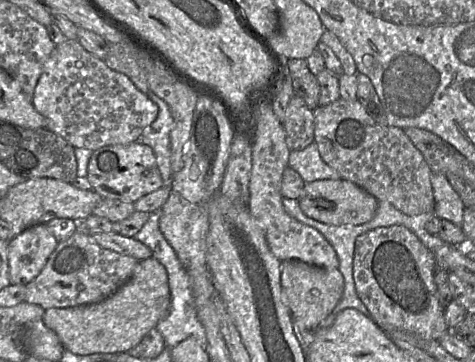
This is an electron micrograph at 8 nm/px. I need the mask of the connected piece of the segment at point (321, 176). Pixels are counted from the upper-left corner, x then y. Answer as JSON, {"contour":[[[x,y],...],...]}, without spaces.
{"contour":[[[315,142],[303,150],[290,151],[288,167],[294,169],[305,183],[342,179],[337,171],[323,161]]]}

